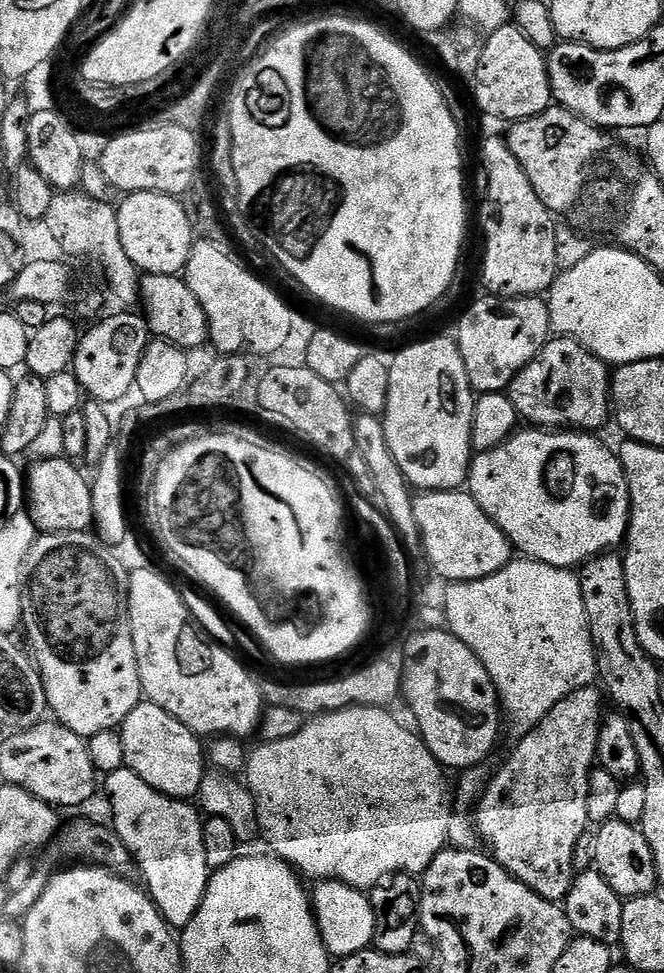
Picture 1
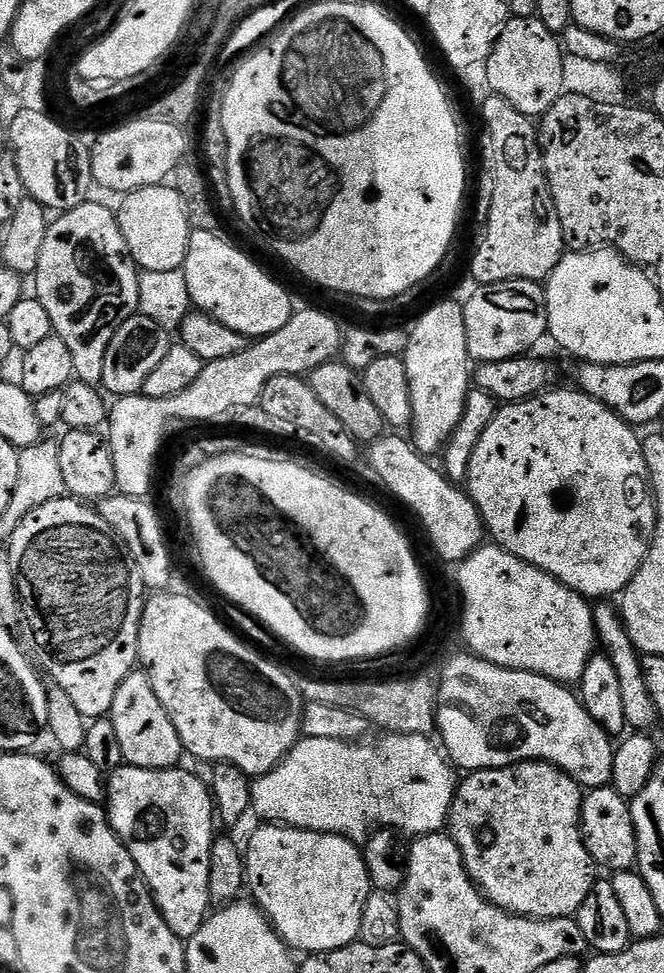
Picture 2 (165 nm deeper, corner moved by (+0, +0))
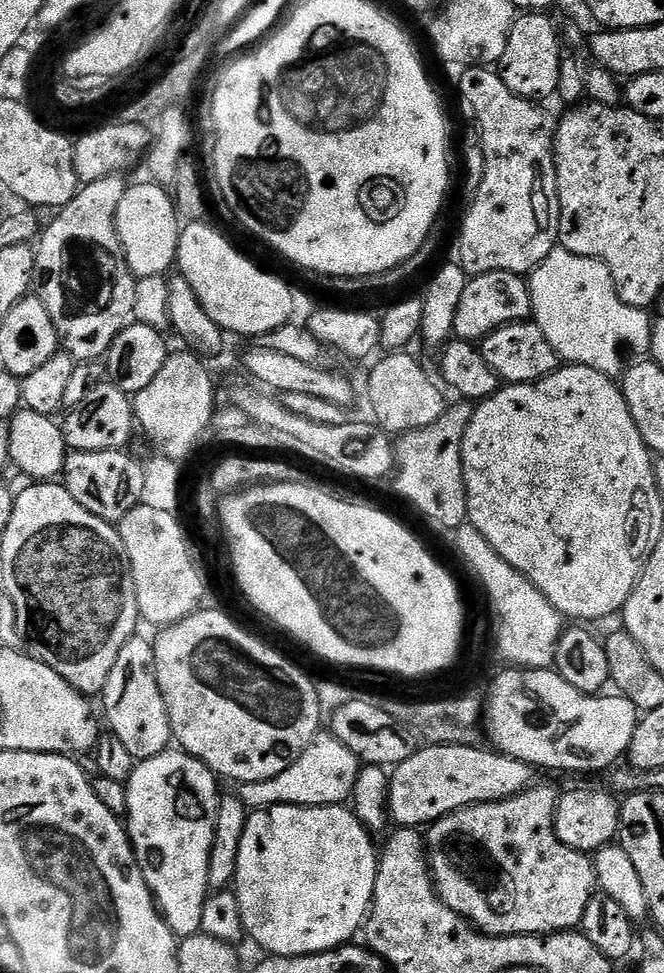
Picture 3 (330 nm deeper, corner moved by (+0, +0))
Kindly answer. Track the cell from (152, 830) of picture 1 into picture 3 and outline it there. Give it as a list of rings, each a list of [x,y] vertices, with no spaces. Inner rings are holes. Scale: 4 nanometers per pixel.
[[[165,750],[157,756],[151,756],[149,760],[139,761],[130,774],[126,785],[126,827],[156,907],[170,930],[177,938],[183,938],[195,936],[201,931],[203,906],[210,895],[208,867],[222,789],[216,785],[216,773],[210,771],[202,761],[183,750],[172,751]]]

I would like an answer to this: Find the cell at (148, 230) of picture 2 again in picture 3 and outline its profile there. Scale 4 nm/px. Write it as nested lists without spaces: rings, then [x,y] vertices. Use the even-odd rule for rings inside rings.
[[[153,182],[125,187],[116,211],[116,229],[126,262],[136,277],[164,276],[173,271],[181,227],[182,219],[169,189]]]

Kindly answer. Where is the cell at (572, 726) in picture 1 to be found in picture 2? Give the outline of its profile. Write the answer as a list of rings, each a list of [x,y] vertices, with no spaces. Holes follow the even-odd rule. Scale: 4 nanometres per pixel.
[[[526,759],[521,764],[511,764],[505,768],[484,768],[481,772],[467,773],[459,781],[456,796],[452,799],[452,809],[448,815],[446,828],[452,840],[460,847],[464,865],[470,878],[476,883],[476,887],[487,896],[492,904],[497,904],[503,912],[511,912],[513,916],[530,916],[534,920],[553,920],[563,916],[575,917],[582,902],[586,902],[586,894],[590,894],[593,884],[598,879],[598,869],[592,863],[580,833],[580,807],[584,797],[585,793],[578,781],[570,778],[560,768],[555,768],[553,764],[547,764],[545,760]]]

